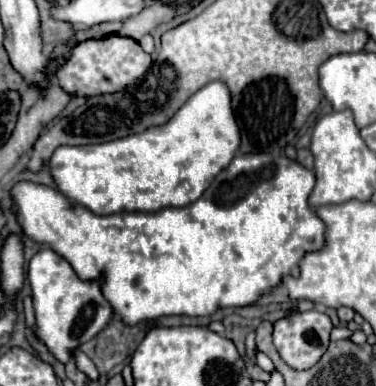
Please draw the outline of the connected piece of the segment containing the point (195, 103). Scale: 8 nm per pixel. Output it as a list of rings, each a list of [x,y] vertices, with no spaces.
[[[213,81],[199,89],[187,103],[161,127],[149,127],[143,133],[129,135],[99,145],[57,147],[49,159],[49,173],[57,189],[71,201],[87,207],[95,215],[111,215],[123,211],[161,211],[163,207],[185,207],[203,195],[215,175],[229,165],[239,149],[239,127],[231,111],[231,95],[225,83]]]

